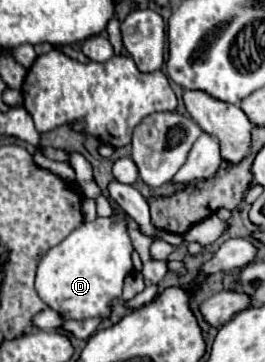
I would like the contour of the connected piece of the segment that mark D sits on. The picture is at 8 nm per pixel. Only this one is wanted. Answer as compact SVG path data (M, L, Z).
M97 217L71 231L59 245L49 249L41 259L35 275L39 297L65 319L87 319L111 311L111 299L121 297L123 277L133 271L131 239L125 231L123 217Z

